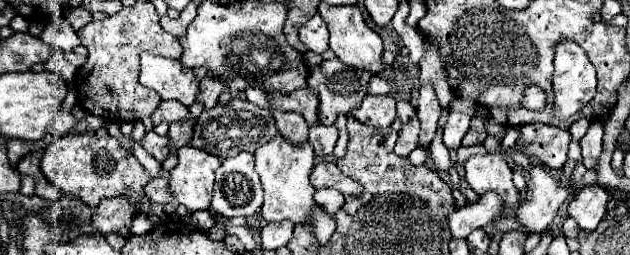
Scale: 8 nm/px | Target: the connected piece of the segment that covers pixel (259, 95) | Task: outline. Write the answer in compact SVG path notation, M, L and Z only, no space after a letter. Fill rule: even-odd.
M248 88L248 100L262 106L262 108L270 108L270 102L268 102L268 96L264 90L260 88Z

